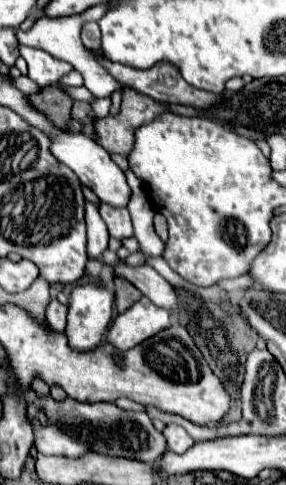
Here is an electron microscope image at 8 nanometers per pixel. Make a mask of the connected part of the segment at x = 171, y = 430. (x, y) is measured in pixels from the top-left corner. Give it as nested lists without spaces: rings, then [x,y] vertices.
[[[175,423],[167,425],[165,431],[163,431],[163,435],[167,437],[169,449],[171,449],[173,453],[185,453],[185,451],[195,443],[195,441],[191,439],[191,435],[189,435],[181,425],[175,425]]]

